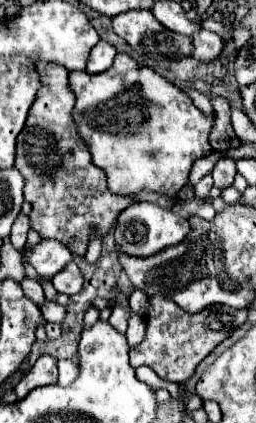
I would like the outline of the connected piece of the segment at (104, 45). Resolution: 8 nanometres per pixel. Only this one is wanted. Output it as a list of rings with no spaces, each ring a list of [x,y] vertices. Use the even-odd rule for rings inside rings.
[[[100,40],[100,42],[92,48],[92,52],[90,52],[90,58],[88,58],[88,66],[86,66],[86,70],[88,70],[90,74],[104,72],[106,68],[112,66],[114,56],[116,56],[116,48],[114,48],[110,42]]]

